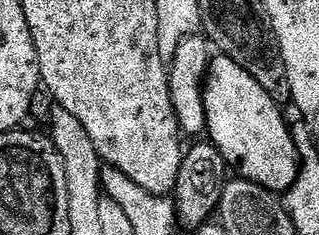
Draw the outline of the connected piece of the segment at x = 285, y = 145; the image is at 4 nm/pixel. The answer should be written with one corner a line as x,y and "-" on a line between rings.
219,53
211,60
211,67
207,70
207,81
203,85
203,101
205,103
205,117
207,118
206,134
209,136
210,142
213,143
221,153
221,157
226,161
228,168
237,170
238,178
248,179
257,185
261,185
265,189
276,193
286,193
290,187
297,181
297,173
299,172
299,154
297,153
297,145
293,145
293,137
291,136
291,127
289,123
283,120
283,111
275,104
275,99
266,91
264,84
260,80
254,79
245,69
241,69
241,65
237,65
235,59
231,59
228,55

